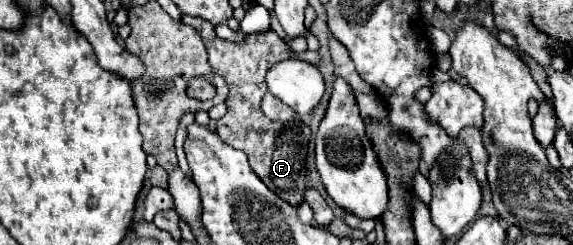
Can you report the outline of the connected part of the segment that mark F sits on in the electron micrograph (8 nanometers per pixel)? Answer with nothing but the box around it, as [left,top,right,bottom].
[182,16,310,206]

